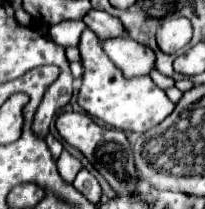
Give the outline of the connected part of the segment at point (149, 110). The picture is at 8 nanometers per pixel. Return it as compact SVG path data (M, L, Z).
M86 28L80 36L78 48L80 48L82 66L84 66L78 104L82 106L82 110L86 114L90 114L90 116L114 126L114 128L136 132L136 134L142 134L142 132L154 128L166 116L170 116L170 112L174 110L174 104L166 98L164 90L160 90L150 80L150 76L126 78L122 74L122 70L106 56L106 52L102 50L100 40L94 32L90 32Z

